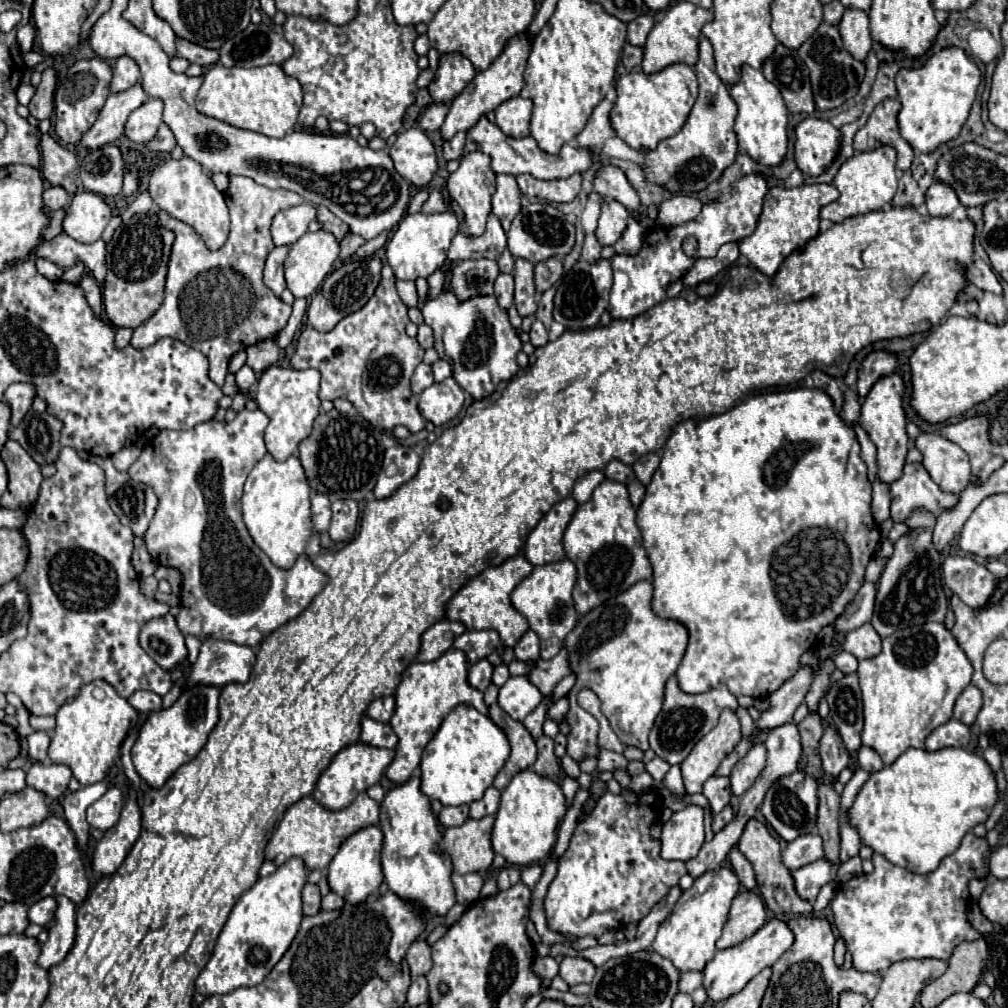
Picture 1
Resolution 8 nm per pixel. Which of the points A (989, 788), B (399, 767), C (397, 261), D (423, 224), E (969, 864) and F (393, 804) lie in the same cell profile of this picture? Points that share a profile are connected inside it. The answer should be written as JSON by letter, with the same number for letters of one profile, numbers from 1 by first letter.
{"A":1,"B":2,"C":3,"D":3,"E":4,"F":5}

